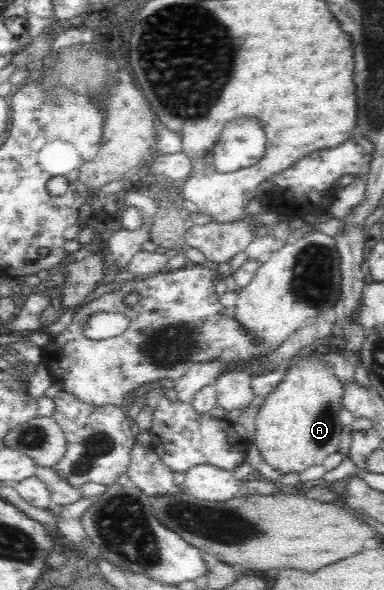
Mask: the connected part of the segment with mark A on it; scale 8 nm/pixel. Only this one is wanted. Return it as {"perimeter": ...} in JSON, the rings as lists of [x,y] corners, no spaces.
{"perimeter":[[[320,350],[312,355],[305,355],[299,360],[292,361],[286,366],[284,379],[273,389],[260,406],[255,420],[255,436],[252,441],[259,448],[261,458],[275,471],[281,475],[297,473],[301,475],[304,471],[323,465],[330,454],[338,452],[340,441],[343,436],[339,414],[342,409],[341,400],[344,392],[342,382],[333,375],[333,369],[329,363],[323,363],[313,359],[320,355]]]}

